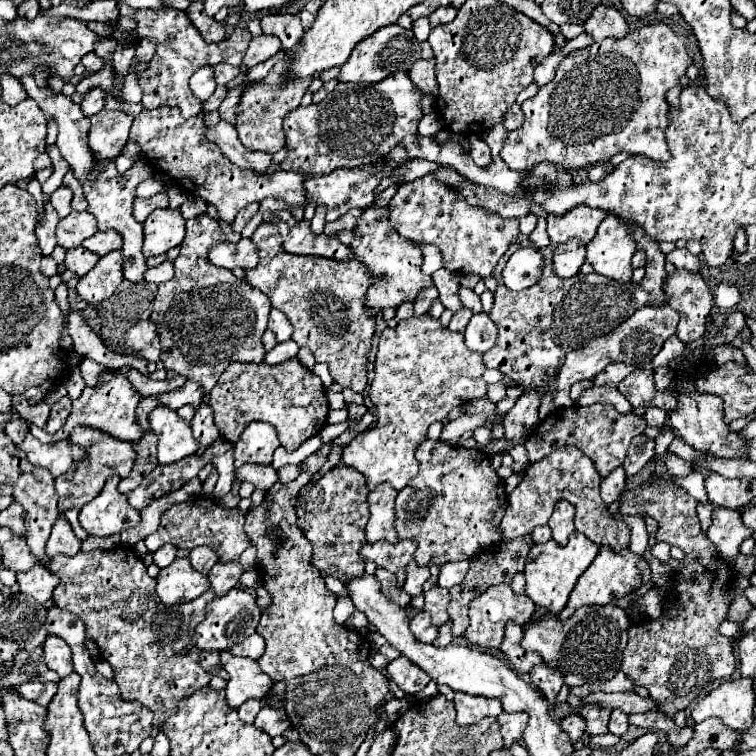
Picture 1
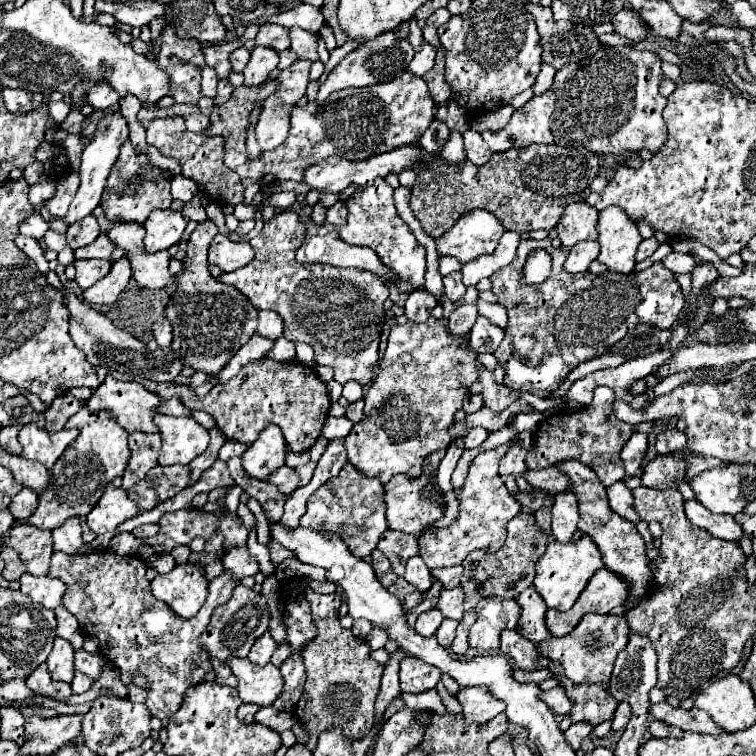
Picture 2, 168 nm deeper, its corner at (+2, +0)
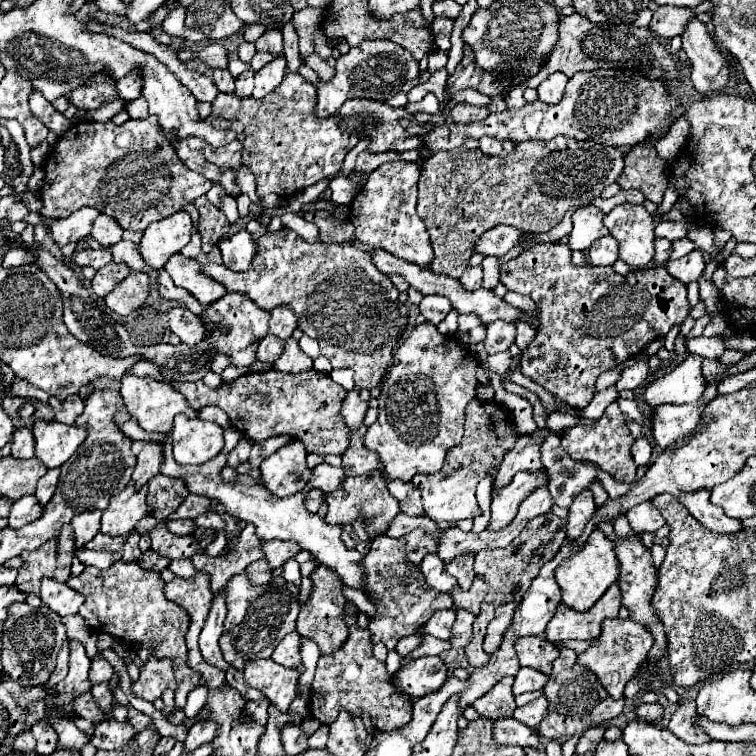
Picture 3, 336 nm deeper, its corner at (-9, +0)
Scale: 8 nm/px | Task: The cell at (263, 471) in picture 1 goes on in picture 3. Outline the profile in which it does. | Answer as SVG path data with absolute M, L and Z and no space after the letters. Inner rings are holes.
M319 464L313 472L311 472L311 480L309 484L313 488L319 488L323 492L333 492L333 490L339 490L343 488L343 482L345 482L345 472L343 468L333 468L329 464Z

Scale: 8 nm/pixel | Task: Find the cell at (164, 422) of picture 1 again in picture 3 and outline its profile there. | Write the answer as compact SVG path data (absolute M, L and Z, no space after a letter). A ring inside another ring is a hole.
M179 414L173 430L173 454L179 464L203 464L223 450L223 428L201 418Z

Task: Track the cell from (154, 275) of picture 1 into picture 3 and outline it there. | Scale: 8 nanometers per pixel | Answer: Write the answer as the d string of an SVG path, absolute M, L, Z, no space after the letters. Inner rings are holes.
M281 228L279 232L265 234L259 240L259 258L255 258L255 266L247 272L233 272L225 268L223 264L205 264L203 272L211 276L213 280L227 286L229 292L241 292L249 296L259 308L273 310L275 306L289 306L297 318L299 328L303 334L315 338L321 346L321 354L327 356L333 364L333 368L353 368L355 370L355 382L359 388L373 390L385 376L387 368L391 366L391 354L395 340L403 336L407 322L409 322L409 310L405 304L397 300L397 288L385 276L375 268L371 262L371 254L363 252L351 244L307 244L301 236L297 236L289 228ZM353 288L353 292L345 292Z

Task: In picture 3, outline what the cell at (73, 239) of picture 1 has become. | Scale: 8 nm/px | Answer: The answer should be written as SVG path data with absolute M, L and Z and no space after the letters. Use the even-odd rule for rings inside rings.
M99 214L97 220L93 222L93 230L91 230L91 236L103 246L103 248L109 248L113 244L117 244L123 236L123 228L109 216L105 214Z

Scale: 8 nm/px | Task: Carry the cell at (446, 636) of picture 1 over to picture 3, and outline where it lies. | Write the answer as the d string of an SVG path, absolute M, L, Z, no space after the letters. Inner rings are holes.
M457 610L457 620L453 626L453 648L465 648L471 642L471 626L475 616L469 610Z

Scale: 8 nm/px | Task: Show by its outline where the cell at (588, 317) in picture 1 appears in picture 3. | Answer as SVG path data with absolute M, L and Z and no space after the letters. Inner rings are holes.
M541 242L525 254L519 254L517 258L501 266L501 282L513 292L527 294L539 306L541 326L529 350L521 354L521 372L539 382L539 386L543 386L551 394L565 400L571 408L585 408L591 402L595 394L595 382L601 372L633 356L639 356L649 342L665 336L673 324L681 324L689 314L687 286L671 278L663 266L635 270L625 276L607 266L573 268L567 244Z

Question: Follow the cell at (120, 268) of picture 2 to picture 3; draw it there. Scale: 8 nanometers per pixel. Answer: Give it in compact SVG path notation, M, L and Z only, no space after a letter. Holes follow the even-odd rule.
M131 272L115 290L105 298L107 306L119 314L129 316L133 310L141 308L149 296L149 276L145 272Z

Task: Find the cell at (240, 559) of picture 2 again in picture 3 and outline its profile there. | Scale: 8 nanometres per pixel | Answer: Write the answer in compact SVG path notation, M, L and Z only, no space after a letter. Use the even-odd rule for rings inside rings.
M269 540L263 544L263 552L265 552L265 560L269 562L271 568L279 568L283 566L289 558L297 556L297 552L301 552L301 546L297 542L283 542L283 540Z

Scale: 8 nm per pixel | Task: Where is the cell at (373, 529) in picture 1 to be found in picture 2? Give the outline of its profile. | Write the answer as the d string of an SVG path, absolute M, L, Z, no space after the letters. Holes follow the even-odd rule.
M438 450L434 454L430 454L428 458L428 466L426 470L422 472L422 476L418 478L408 478L404 474L398 474L394 476L388 484L384 484L384 506L386 506L386 520L388 520L388 528L390 530L400 530L400 532L406 532L406 534L414 534L418 536L424 526L430 526L434 524L438 518L442 518L444 514L444 504L442 498L430 498L430 500L424 500L422 494L424 494L424 484L428 482L428 474L434 476L436 474L436 468L438 468L438 462L444 458L444 450Z

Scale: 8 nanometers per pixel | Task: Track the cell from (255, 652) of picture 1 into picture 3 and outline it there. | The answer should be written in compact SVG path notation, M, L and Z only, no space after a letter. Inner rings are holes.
M291 632L281 640L281 644L275 648L271 658L283 666L297 666L301 664L299 650L301 650L301 636L297 632Z

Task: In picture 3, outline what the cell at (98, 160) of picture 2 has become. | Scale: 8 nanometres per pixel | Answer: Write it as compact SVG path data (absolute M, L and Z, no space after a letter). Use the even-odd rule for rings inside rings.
M83 208L83 210L77 210L73 212L69 218L61 218L61 220L55 220L49 228L55 244L59 248L63 248L65 244L69 242L79 242L81 238L89 236L91 232L91 224L93 220L99 216L99 212L95 208Z

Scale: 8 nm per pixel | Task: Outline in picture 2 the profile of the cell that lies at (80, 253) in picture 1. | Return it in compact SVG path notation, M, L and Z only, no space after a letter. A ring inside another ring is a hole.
M74 260L74 268L76 268L74 280L82 290L90 288L110 270L110 264L112 264L110 260Z

